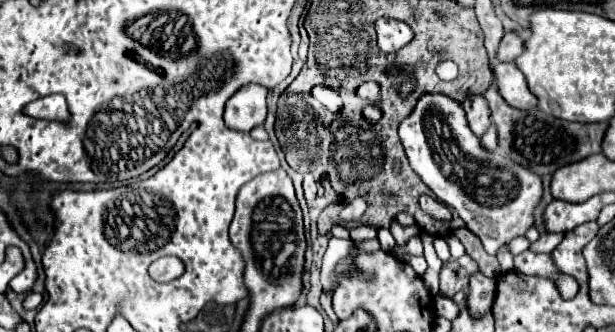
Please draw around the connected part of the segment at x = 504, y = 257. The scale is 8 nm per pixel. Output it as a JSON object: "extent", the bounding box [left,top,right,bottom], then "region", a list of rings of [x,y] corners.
{"extent":[497,247,513,275],"region":[[[501,247],[497,251],[497,259],[499,259],[499,275],[505,275],[505,273],[513,271],[513,255],[505,247]]]}

